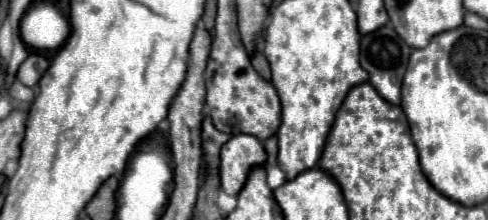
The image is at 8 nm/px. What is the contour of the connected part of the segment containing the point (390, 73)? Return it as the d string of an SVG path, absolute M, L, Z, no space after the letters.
M391 23L361 37L361 67L369 73L369 83L377 89L377 93L393 105L399 105L401 101L401 79L405 75L403 67L407 67L409 53L411 47L405 45L405 41L393 31Z

